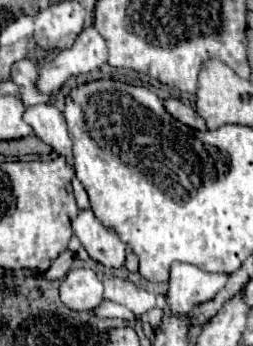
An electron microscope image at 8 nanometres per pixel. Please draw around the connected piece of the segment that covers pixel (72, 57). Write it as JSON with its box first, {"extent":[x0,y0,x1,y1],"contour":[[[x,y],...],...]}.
{"extent":[39,27,107,95],"contour":[[[87,27],[71,49],[57,53],[39,71],[39,89],[53,95],[71,75],[89,73],[107,61],[107,45],[95,27]]]}

